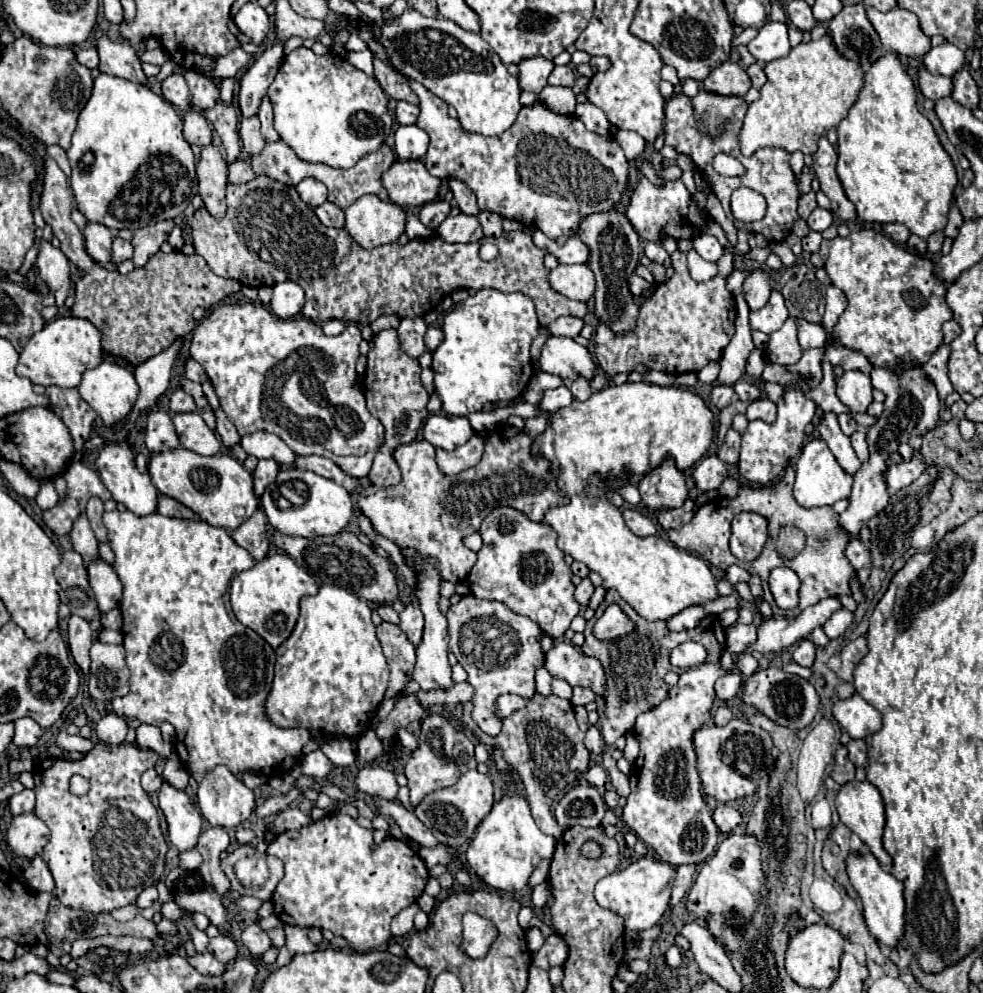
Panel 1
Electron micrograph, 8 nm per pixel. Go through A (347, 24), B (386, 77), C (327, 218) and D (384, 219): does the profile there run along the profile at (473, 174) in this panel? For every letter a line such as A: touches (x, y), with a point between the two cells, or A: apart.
A: touches (488, 135)
B: touches (413, 91)
C: apart
D: apart

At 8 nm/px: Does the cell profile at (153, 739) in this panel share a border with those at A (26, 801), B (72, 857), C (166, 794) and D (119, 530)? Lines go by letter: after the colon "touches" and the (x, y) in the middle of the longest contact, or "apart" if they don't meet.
A: apart
B: touches (148, 749)
C: apart
D: touches (151, 724)

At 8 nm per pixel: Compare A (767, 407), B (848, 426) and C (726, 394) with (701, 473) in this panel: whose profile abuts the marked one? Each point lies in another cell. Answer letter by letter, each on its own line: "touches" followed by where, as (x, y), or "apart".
A: apart
B: apart
C: apart

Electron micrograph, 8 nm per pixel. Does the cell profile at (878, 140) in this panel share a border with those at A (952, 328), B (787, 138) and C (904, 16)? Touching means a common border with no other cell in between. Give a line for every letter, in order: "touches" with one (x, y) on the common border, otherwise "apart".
A: apart
B: touches (854, 102)
C: touches (895, 54)

